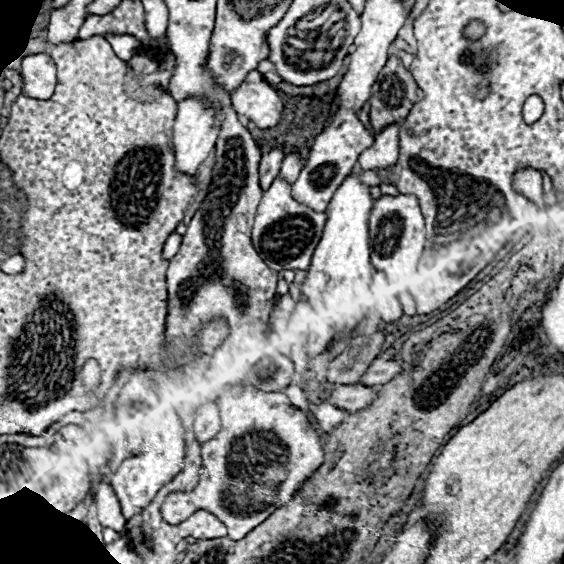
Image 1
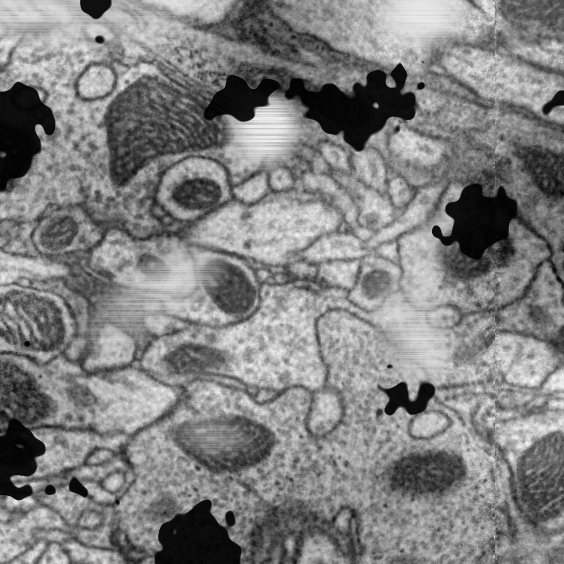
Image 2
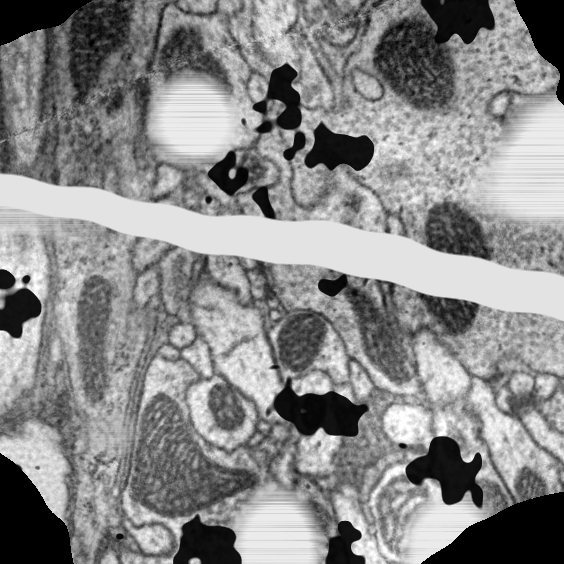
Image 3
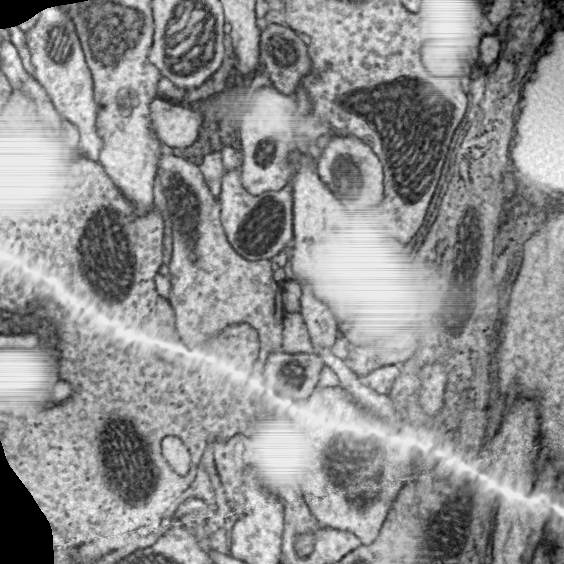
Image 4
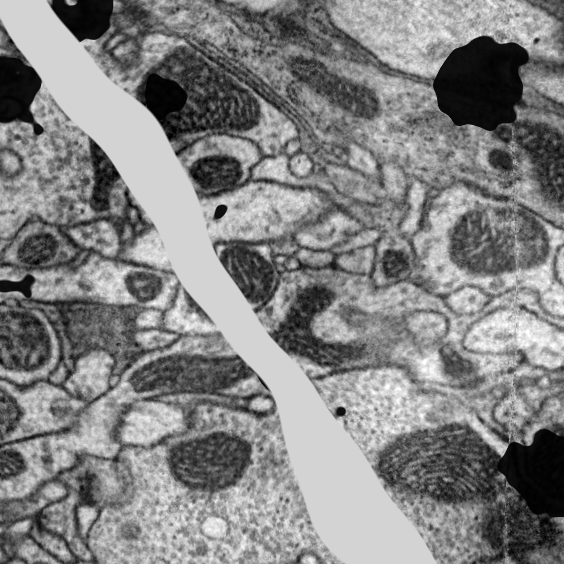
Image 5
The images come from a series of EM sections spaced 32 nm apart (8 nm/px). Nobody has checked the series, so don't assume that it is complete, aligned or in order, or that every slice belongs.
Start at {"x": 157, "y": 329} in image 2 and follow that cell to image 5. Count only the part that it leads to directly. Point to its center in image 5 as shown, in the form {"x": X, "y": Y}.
{"x": 149, "y": 341}

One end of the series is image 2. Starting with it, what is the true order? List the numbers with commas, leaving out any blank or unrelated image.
2, 4, 3, 1, 5

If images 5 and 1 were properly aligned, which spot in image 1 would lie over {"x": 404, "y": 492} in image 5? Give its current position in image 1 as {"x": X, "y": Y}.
{"x": 25, "y": 303}

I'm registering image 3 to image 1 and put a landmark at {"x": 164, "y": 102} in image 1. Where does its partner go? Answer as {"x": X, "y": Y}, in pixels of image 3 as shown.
{"x": 480, "y": 367}

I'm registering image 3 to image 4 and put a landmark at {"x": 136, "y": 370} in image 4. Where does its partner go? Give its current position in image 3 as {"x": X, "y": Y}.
{"x": 424, "y": 146}

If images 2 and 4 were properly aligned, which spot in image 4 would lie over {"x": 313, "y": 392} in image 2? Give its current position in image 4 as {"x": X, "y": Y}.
{"x": 170, "y": 334}

